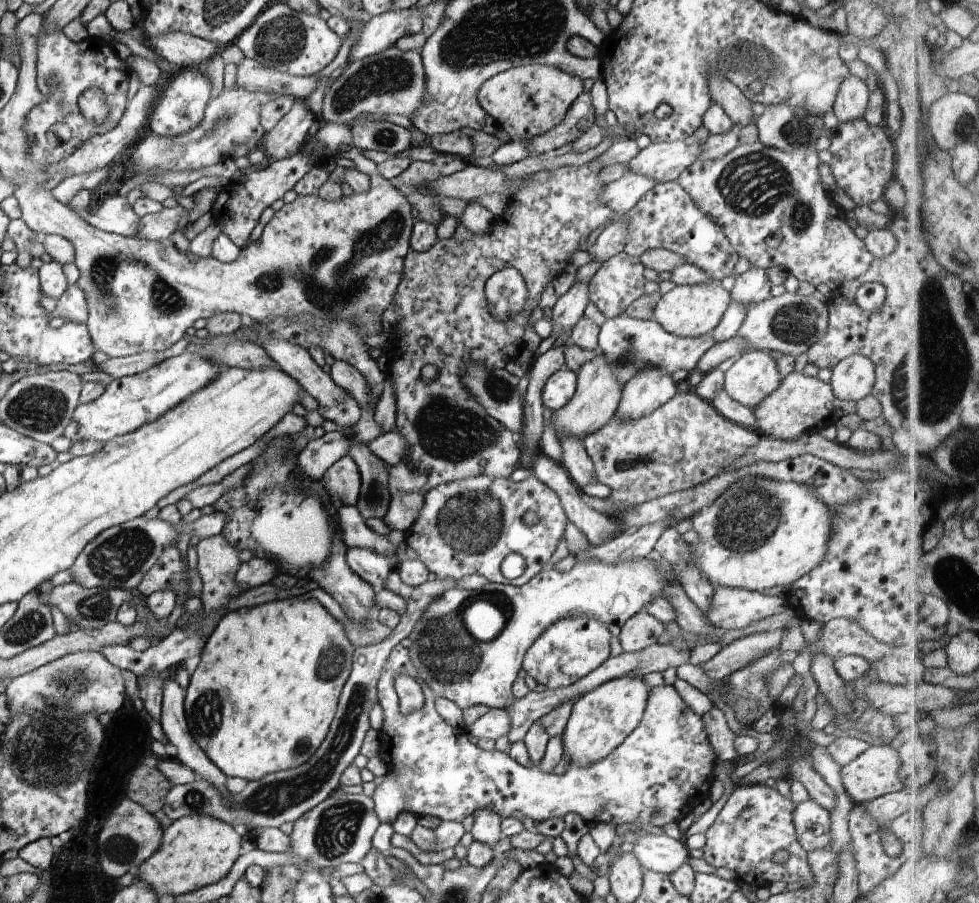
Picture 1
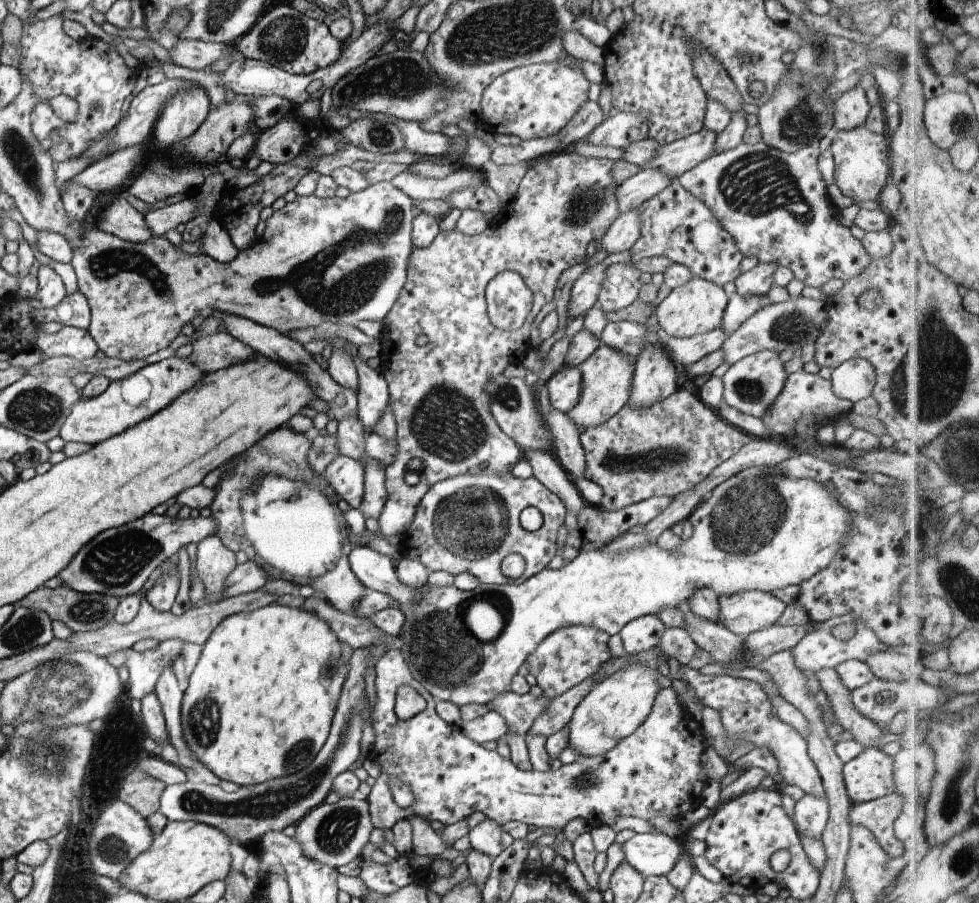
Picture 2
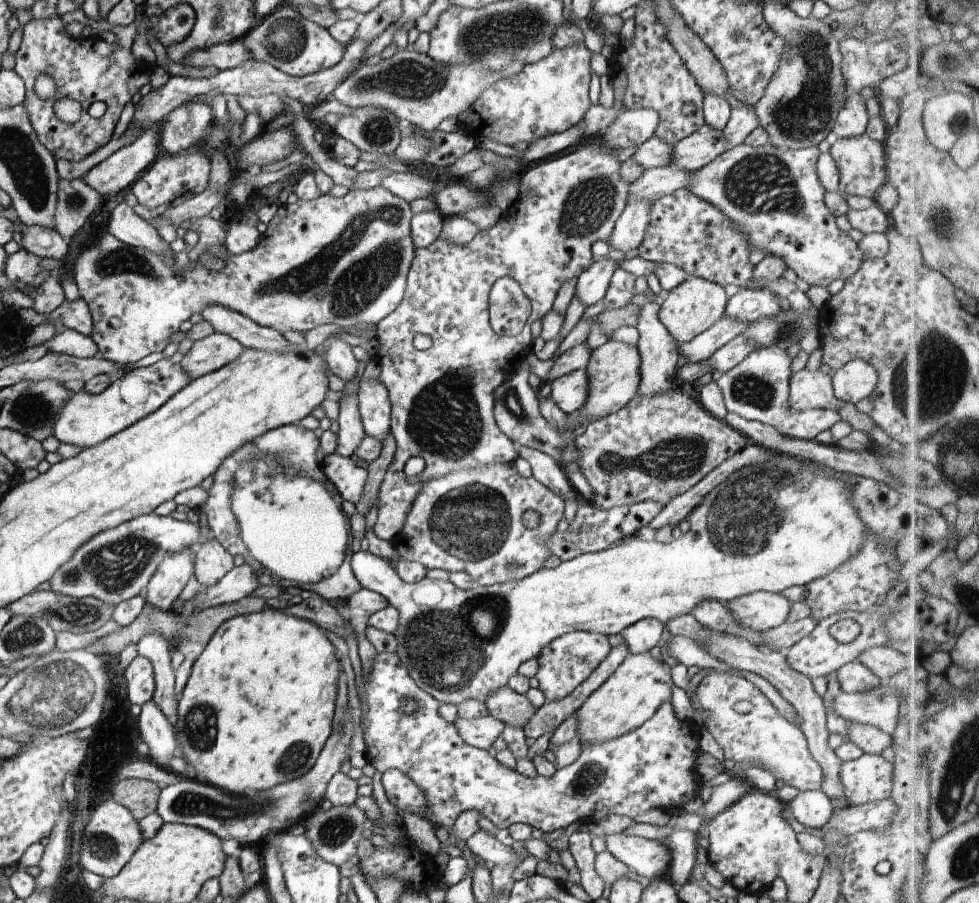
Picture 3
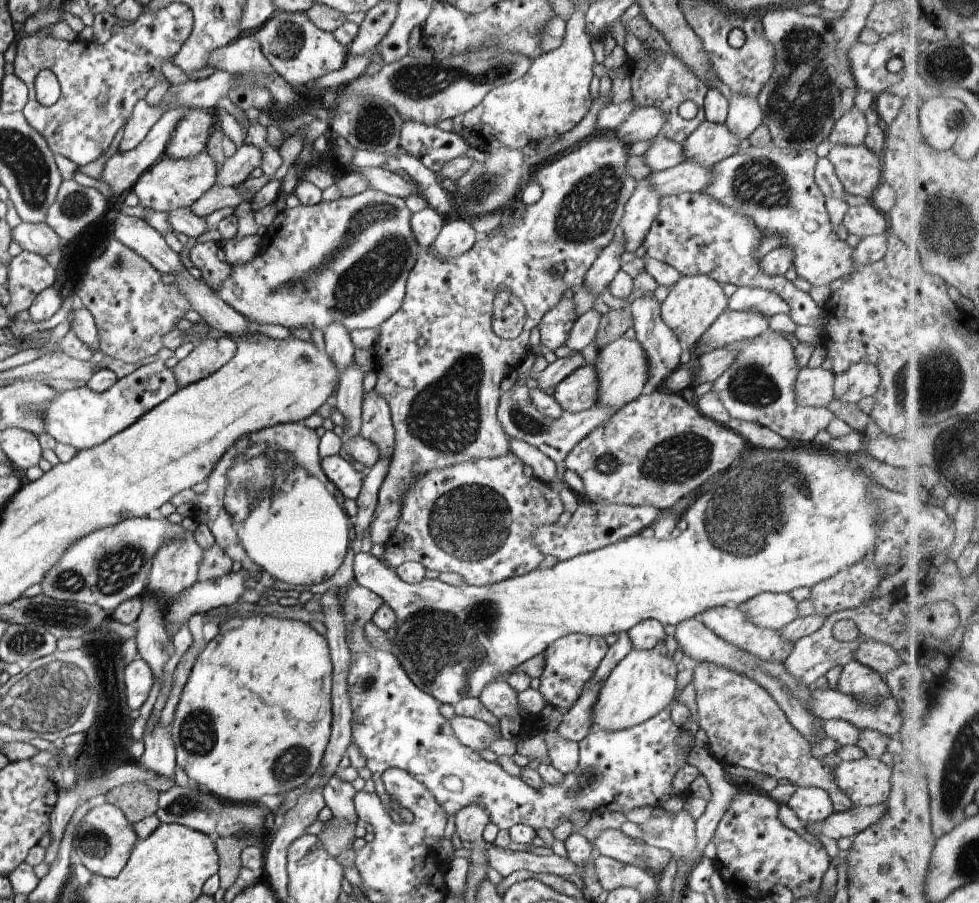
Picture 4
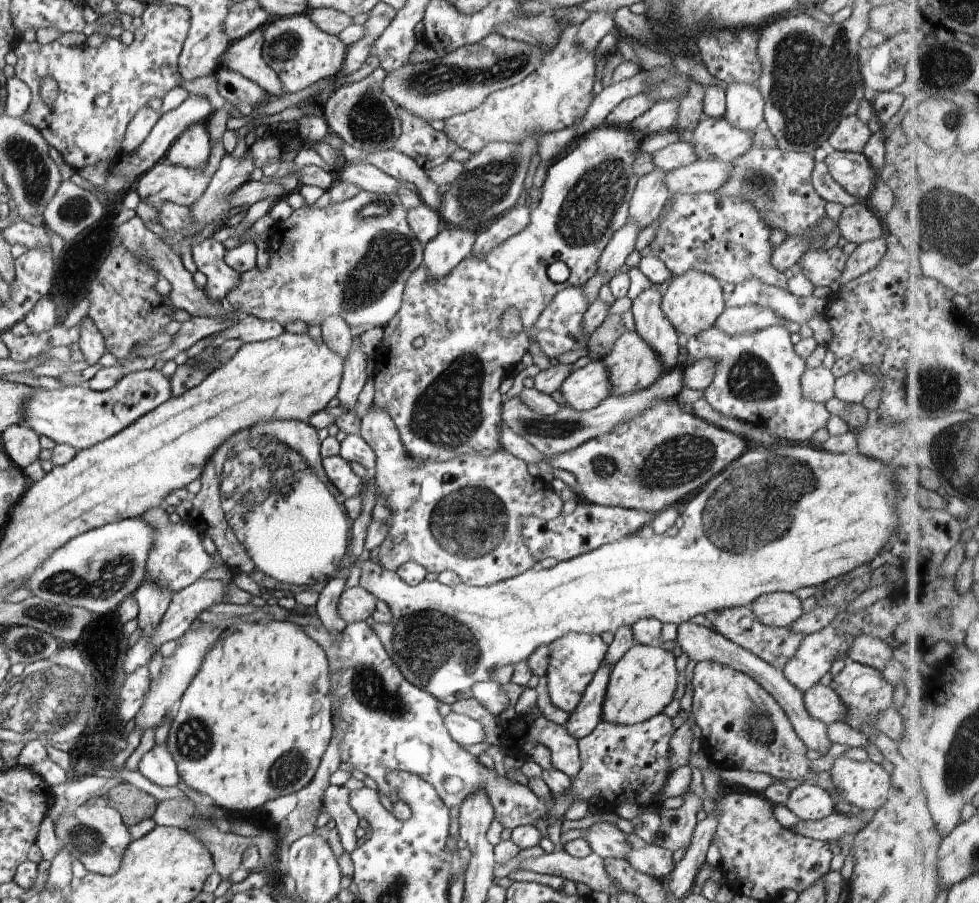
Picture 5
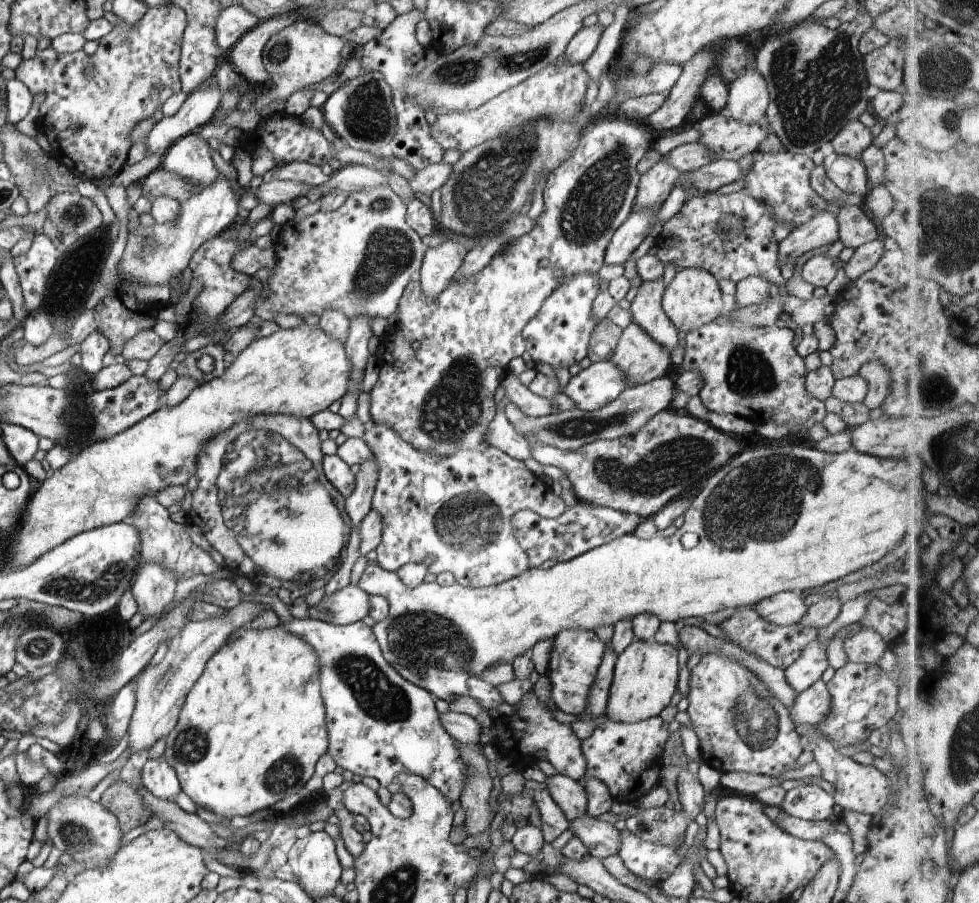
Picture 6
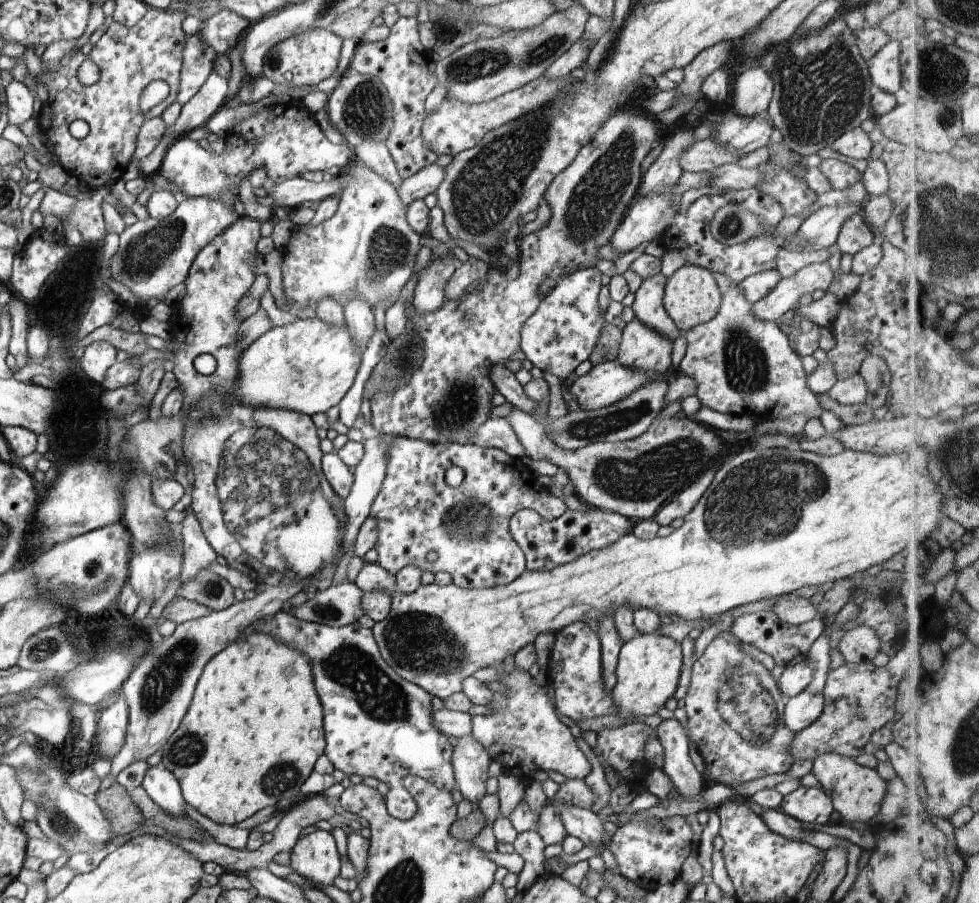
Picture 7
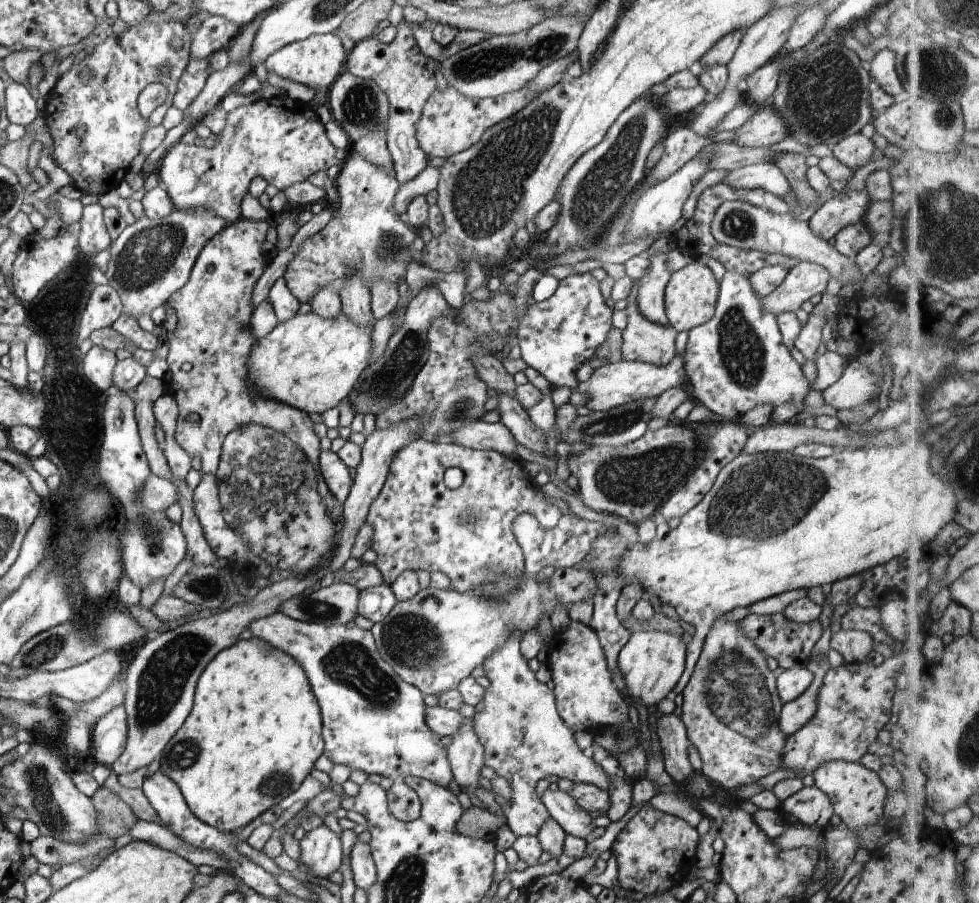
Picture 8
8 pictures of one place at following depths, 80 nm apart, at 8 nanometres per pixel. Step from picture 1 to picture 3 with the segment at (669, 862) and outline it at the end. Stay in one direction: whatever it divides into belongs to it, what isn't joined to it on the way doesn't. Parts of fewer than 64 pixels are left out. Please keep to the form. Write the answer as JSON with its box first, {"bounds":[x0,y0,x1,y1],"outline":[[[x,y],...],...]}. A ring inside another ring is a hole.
{"bounds":[606,833,671,881],"outline":[[[618,833],[608,835],[606,846],[610,854],[649,881],[669,870],[671,850],[656,839]]]}

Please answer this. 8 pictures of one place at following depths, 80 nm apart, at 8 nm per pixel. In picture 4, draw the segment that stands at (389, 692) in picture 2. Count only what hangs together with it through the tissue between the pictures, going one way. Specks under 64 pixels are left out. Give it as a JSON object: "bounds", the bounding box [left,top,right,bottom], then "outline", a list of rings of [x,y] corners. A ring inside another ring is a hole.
{"bounds":[347,626,689,831],"outline":[[[351,626],[348,640],[349,649],[352,650],[347,677],[353,712],[351,744],[356,744],[365,756],[366,766],[372,772],[371,779],[376,784],[376,793],[386,810],[396,806],[385,789],[382,775],[386,769],[393,768],[404,769],[417,778],[438,801],[449,821],[461,808],[478,805],[488,813],[489,822],[506,830],[510,830],[514,825],[523,824],[535,831],[540,828],[553,831],[577,811],[590,813],[591,816],[600,816],[605,812],[626,814],[634,808],[654,807],[664,804],[669,798],[684,796],[673,787],[673,778],[688,763],[689,753],[678,745],[682,729],[674,724],[670,719],[670,712],[666,709],[629,729],[613,733],[600,729],[588,733],[579,742],[580,759],[575,769],[563,774],[560,782],[553,785],[544,783],[535,789],[522,777],[510,775],[497,761],[485,761],[479,751],[462,744],[450,728],[450,721],[442,716],[441,702],[414,684],[394,653],[374,648],[366,638],[364,628]]]}

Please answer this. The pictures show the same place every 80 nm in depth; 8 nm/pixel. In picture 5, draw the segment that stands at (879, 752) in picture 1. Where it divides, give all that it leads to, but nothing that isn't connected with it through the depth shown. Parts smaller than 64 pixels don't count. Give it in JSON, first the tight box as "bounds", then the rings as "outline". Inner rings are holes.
{"bounds":[828,756,892,811],"outline":[[[840,756],[828,772],[843,799],[862,811],[877,811],[888,800],[892,777],[889,767],[870,759],[853,761]]]}

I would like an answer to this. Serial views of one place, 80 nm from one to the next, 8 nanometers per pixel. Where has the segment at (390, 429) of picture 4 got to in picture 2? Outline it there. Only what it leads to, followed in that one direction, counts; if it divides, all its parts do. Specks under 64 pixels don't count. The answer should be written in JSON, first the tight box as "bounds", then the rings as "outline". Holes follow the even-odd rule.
{"bounds":[352,354,389,432],"outline":[[[359,354],[352,356],[359,376],[357,391],[357,414],[366,428],[366,432],[374,432],[383,410],[389,403],[389,386],[382,372],[371,368]]]}

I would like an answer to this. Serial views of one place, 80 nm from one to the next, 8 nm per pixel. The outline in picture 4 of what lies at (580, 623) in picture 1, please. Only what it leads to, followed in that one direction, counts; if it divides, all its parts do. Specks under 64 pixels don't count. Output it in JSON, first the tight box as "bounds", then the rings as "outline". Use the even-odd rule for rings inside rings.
{"bounds":[539,633,608,712],"outline":[[[570,633],[551,642],[544,652],[545,666],[539,677],[539,691],[547,703],[563,712],[568,710],[582,694],[584,684],[594,674],[608,649],[603,637],[584,633]]]}

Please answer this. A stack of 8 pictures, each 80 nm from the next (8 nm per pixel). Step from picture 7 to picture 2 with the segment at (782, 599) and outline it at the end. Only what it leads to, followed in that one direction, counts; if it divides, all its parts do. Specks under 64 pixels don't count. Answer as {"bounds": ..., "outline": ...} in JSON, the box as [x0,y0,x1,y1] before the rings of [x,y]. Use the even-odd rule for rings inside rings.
{"bounds":[718,591,787,638],"outline":[[[742,591],[730,596],[718,596],[719,611],[718,624],[724,625],[730,632],[741,635],[743,638],[746,634],[765,629],[776,624],[776,621],[786,608],[787,604],[776,596],[762,591]]]}

